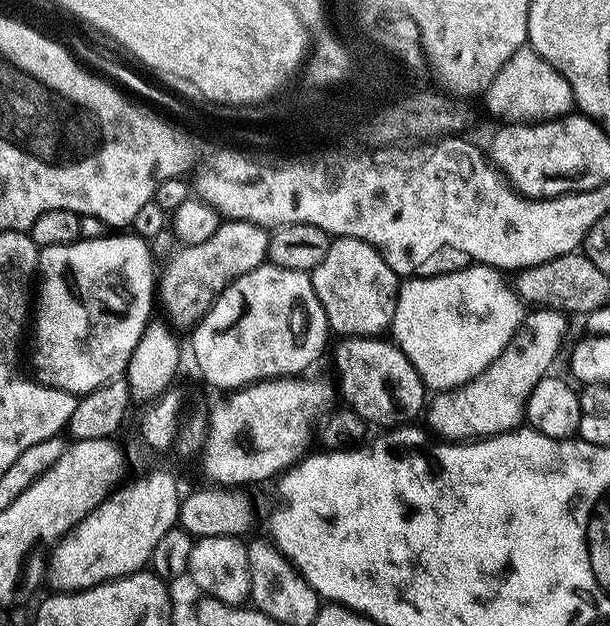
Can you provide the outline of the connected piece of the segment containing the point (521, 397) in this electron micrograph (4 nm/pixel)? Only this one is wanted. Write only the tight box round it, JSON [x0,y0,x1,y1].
[428,307,567,443]

